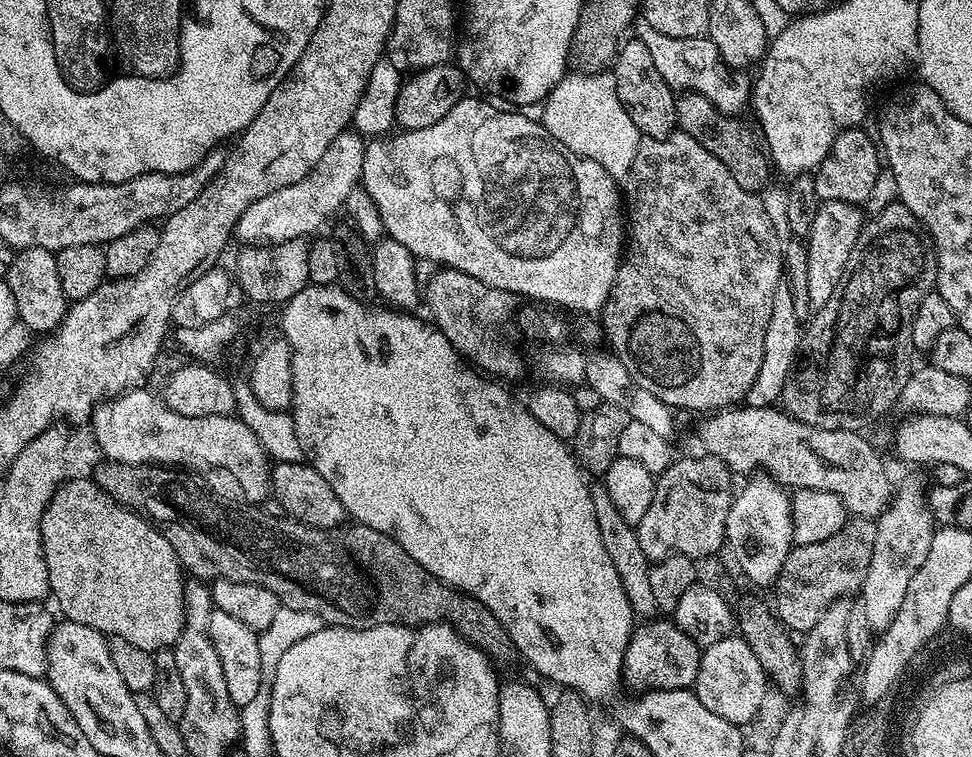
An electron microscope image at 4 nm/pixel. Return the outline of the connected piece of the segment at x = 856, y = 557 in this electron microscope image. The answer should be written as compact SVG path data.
M849 518L838 534L824 542L795 545L786 562L782 562L782 570L774 585L776 619L793 633L803 634L811 630L830 605L848 598L844 596L851 592L852 595L859 593L866 570L870 570L870 558L874 558L875 537L876 526L871 519Z

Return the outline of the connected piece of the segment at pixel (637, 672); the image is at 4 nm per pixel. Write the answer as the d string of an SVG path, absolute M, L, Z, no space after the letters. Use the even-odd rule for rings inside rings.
M648 618L637 623L632 629L632 637L626 646L622 680L625 685L633 684L636 690L678 690L679 688L691 689L695 685L700 665L701 647L696 644L688 634L682 630L672 618Z

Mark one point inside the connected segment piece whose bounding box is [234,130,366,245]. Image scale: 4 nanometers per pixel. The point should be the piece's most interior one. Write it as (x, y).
(296, 211)

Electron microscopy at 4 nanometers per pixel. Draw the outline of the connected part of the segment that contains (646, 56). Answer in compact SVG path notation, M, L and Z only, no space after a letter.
M634 36L621 43L620 51L617 52L612 66L612 73L619 101L622 102L623 108L643 137L661 140L675 131L675 91L662 78L662 74L651 59L650 50L639 40L639 37Z

